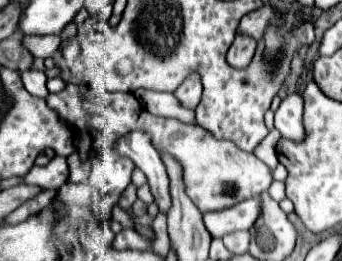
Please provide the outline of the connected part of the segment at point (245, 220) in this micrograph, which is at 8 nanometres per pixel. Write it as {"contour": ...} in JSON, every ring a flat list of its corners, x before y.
{"contour":[[246,199,216,213,204,213,204,225,212,237,224,237,234,231,248,231,262,213,262,203,258,199]]}

